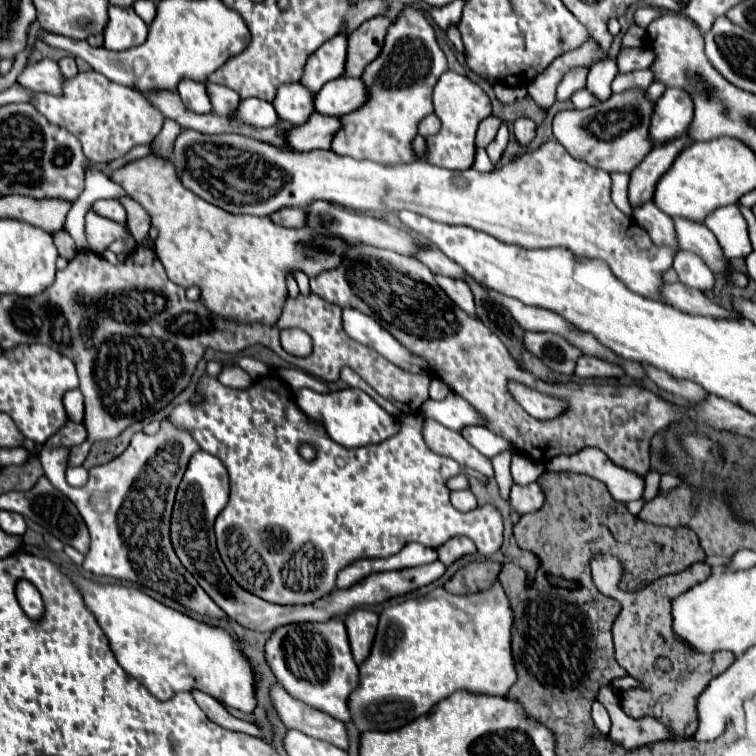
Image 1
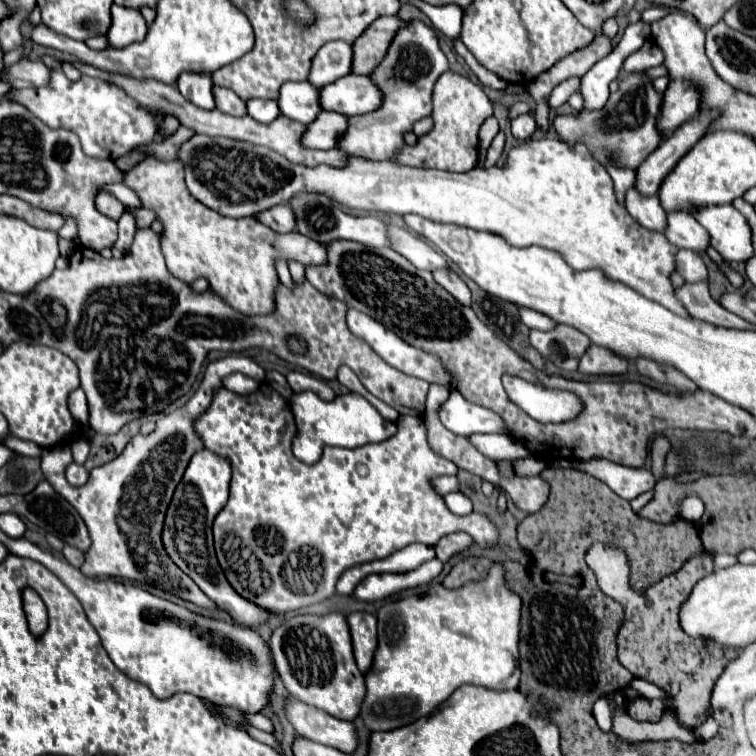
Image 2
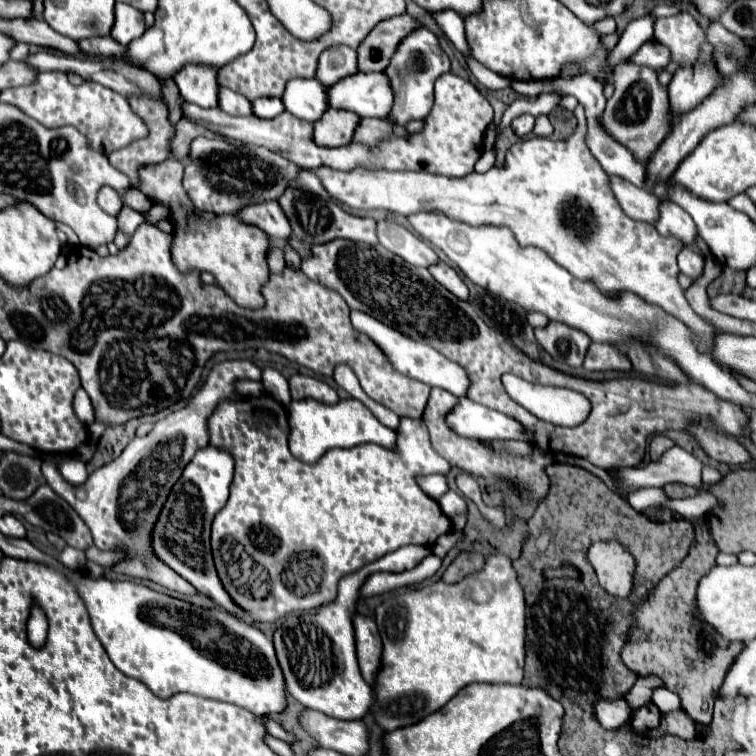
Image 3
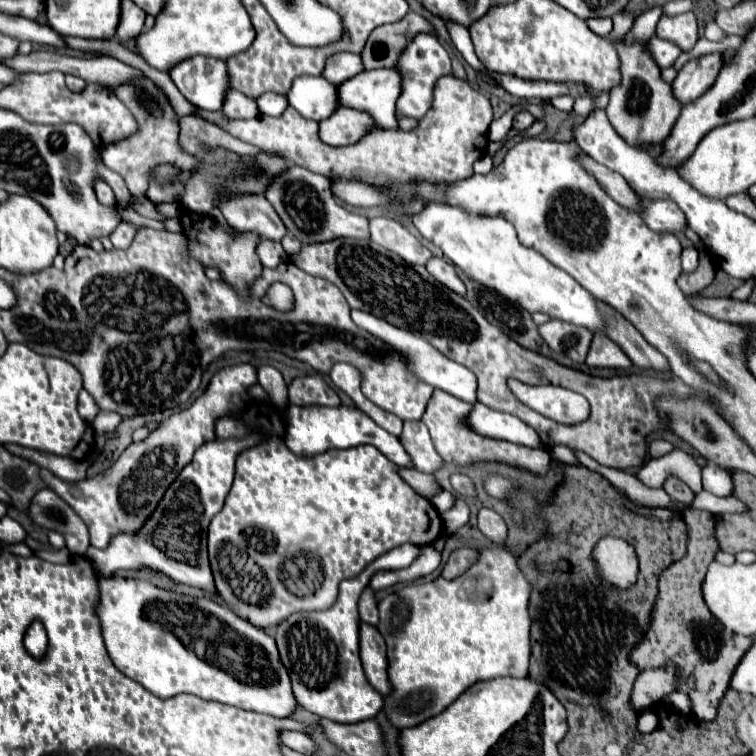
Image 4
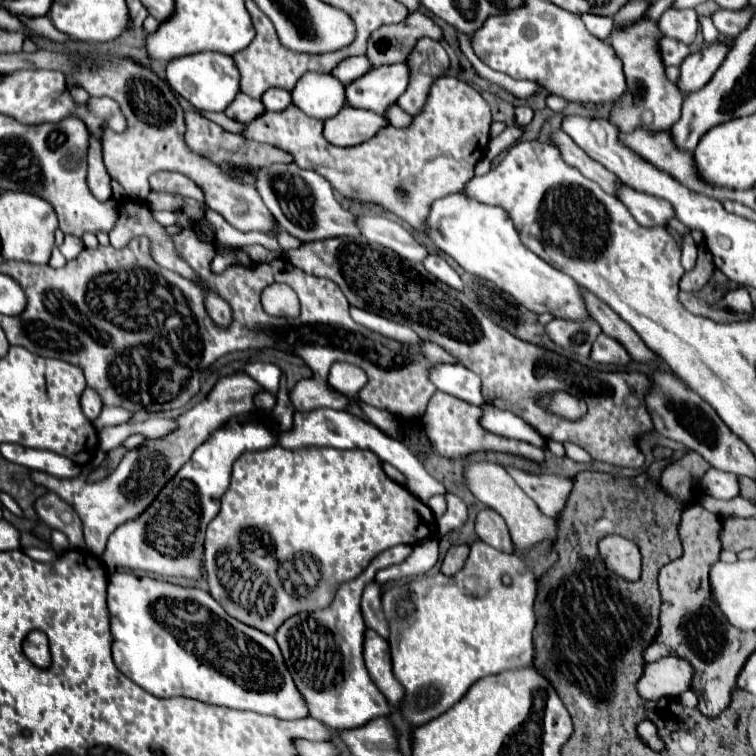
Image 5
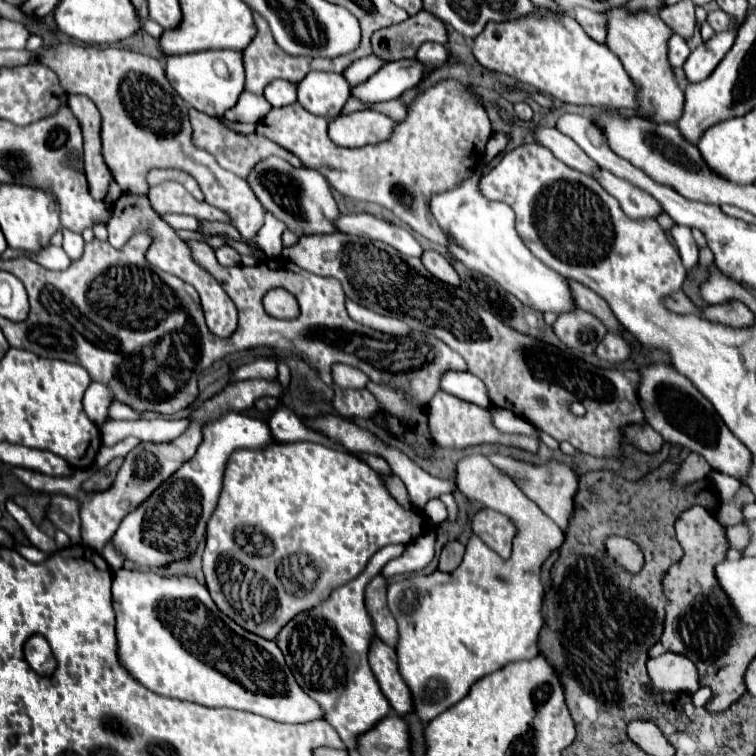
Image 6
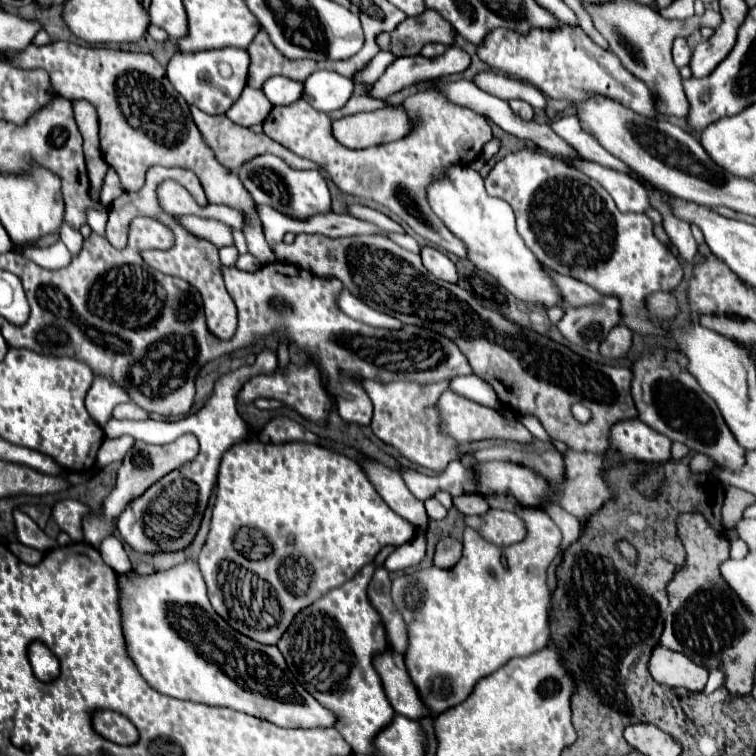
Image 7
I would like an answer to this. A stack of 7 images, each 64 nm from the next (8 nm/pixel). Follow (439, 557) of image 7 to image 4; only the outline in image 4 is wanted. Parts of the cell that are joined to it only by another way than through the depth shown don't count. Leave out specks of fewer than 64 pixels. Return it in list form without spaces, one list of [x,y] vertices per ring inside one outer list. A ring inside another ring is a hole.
[[[458,548],[458,550],[454,550],[454,552],[450,554],[444,570],[442,570],[442,576],[448,578],[448,580],[452,580],[452,578],[464,574],[464,572],[468,570],[468,566],[470,566],[472,562],[476,562],[476,556],[478,556],[478,554],[476,554],[476,550],[472,550],[472,548]]]

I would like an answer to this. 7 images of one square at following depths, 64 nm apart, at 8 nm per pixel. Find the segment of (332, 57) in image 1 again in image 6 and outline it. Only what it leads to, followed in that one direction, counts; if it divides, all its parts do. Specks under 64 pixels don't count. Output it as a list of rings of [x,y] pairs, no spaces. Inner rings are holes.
[[[368,56],[364,60],[356,60],[356,64],[352,64],[352,68],[348,68],[348,72],[344,72],[344,76],[348,76],[352,86],[364,84],[370,76],[374,76],[380,68],[382,68],[384,60],[380,60],[378,56]]]

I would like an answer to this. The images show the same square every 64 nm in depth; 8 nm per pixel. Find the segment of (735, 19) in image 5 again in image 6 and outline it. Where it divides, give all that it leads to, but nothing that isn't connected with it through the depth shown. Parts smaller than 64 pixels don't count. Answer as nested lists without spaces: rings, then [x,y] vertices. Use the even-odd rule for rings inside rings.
[[[716,10],[716,12],[708,12],[707,16],[708,24],[716,32],[720,32],[720,30],[726,30],[726,28],[730,28],[732,26],[732,18],[728,16],[728,14],[724,14],[722,10]]]

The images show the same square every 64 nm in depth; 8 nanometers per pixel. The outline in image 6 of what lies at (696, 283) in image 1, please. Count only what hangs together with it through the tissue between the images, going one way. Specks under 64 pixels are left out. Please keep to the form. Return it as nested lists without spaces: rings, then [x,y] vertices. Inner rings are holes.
[[[676,224],[674,228],[670,228],[670,234],[672,234],[672,240],[674,240],[674,246],[680,252],[684,268],[690,270],[698,262],[698,246],[696,246],[692,234],[690,234],[690,228]]]

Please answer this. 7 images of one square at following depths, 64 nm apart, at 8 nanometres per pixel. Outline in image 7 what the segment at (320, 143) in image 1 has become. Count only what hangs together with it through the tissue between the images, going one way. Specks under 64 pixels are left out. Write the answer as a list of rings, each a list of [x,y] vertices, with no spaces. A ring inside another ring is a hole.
[[[386,106],[374,112],[360,112],[332,122],[336,140],[348,148],[368,148],[386,144],[408,136],[414,120],[406,114],[404,106]]]

